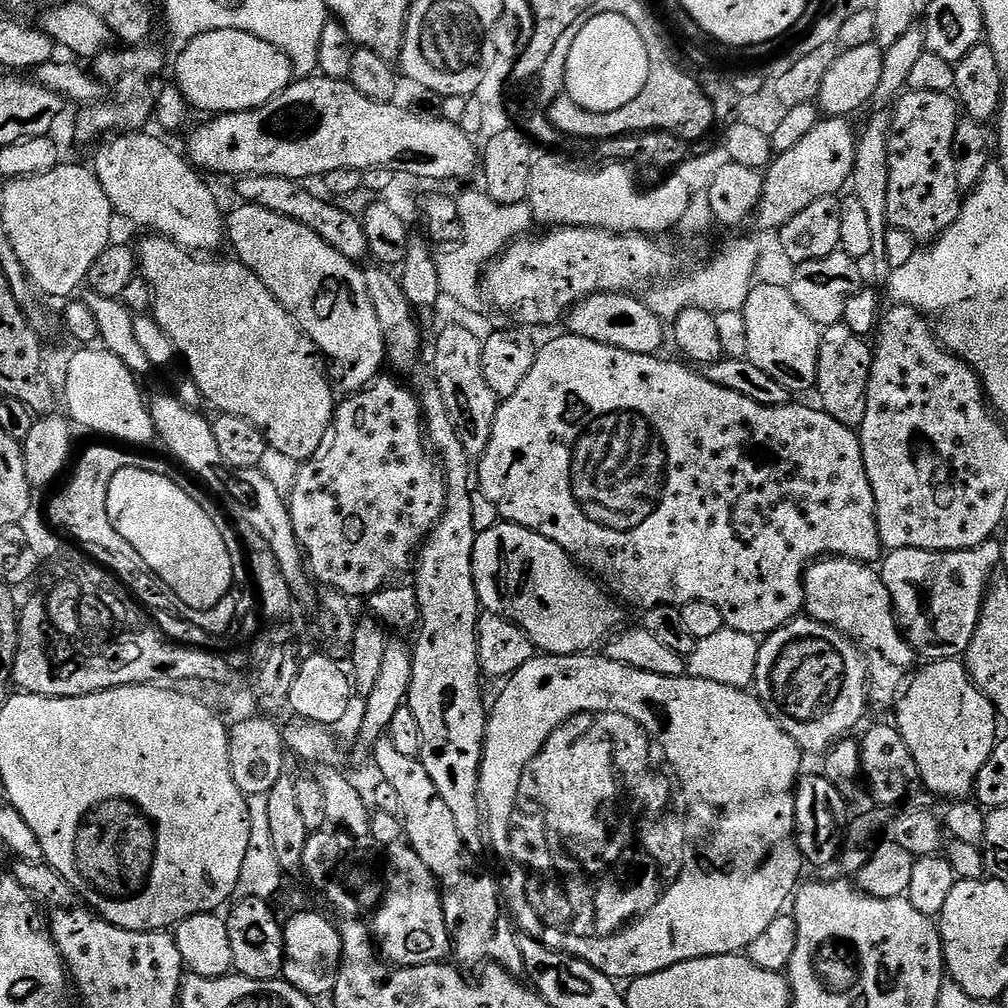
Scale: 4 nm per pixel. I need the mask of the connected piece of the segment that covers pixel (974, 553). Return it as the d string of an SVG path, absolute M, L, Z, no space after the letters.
M993 538L965 552L893 548L883 557L884 568L879 569L879 574L890 592L900 630L917 657L931 662L960 658L967 653L993 579L992 571L1002 564L1000 545L1001 541Z

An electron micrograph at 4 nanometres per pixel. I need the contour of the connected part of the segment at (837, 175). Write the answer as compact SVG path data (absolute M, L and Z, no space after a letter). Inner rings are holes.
M843 116L822 118L814 126L814 130L810 130L810 134L802 138L802 142L797 142L791 150L779 153L773 159L763 173L762 194L754 213L754 221L756 220L758 227L779 230L786 222L790 222L790 218L794 218L794 214L802 214L802 210L806 210L810 202L818 202L818 198L837 195L841 191L839 188L843 184L845 187L851 181L858 132L857 129L852 129L848 122Z

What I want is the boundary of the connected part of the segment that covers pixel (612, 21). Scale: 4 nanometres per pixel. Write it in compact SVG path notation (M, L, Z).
M601 10L597 16L591 16L575 29L568 57L562 60L563 91L571 103L582 106L588 112L618 110L640 96L648 70L646 40L634 22L622 14Z

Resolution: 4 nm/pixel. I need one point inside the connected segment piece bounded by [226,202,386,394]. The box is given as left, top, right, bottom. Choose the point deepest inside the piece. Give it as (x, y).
(325, 293)

